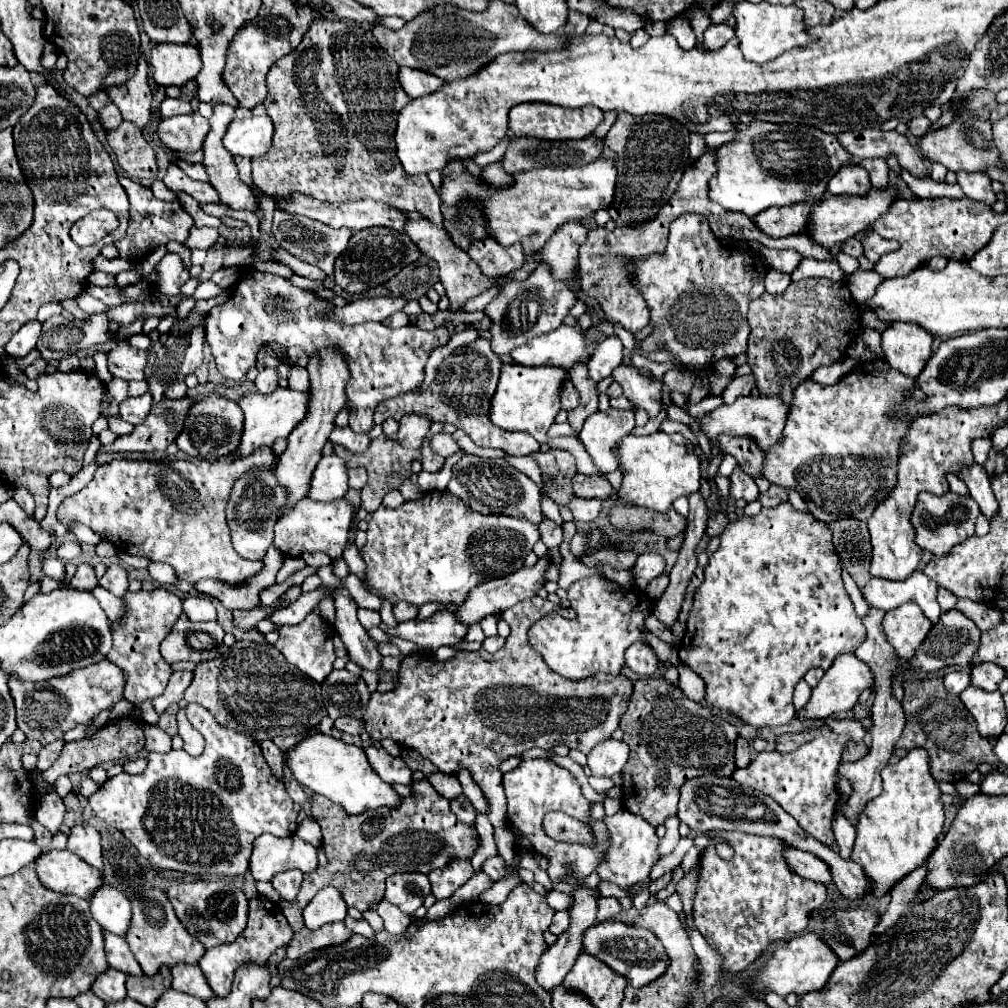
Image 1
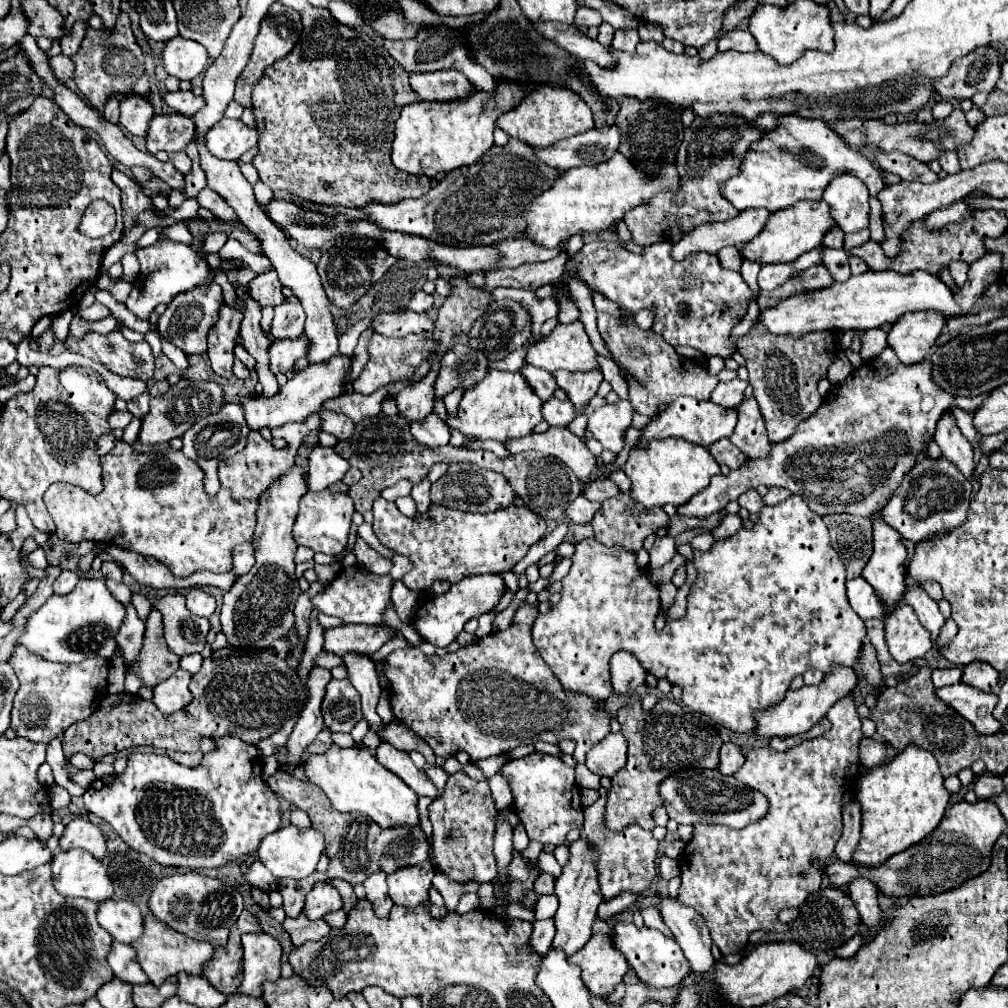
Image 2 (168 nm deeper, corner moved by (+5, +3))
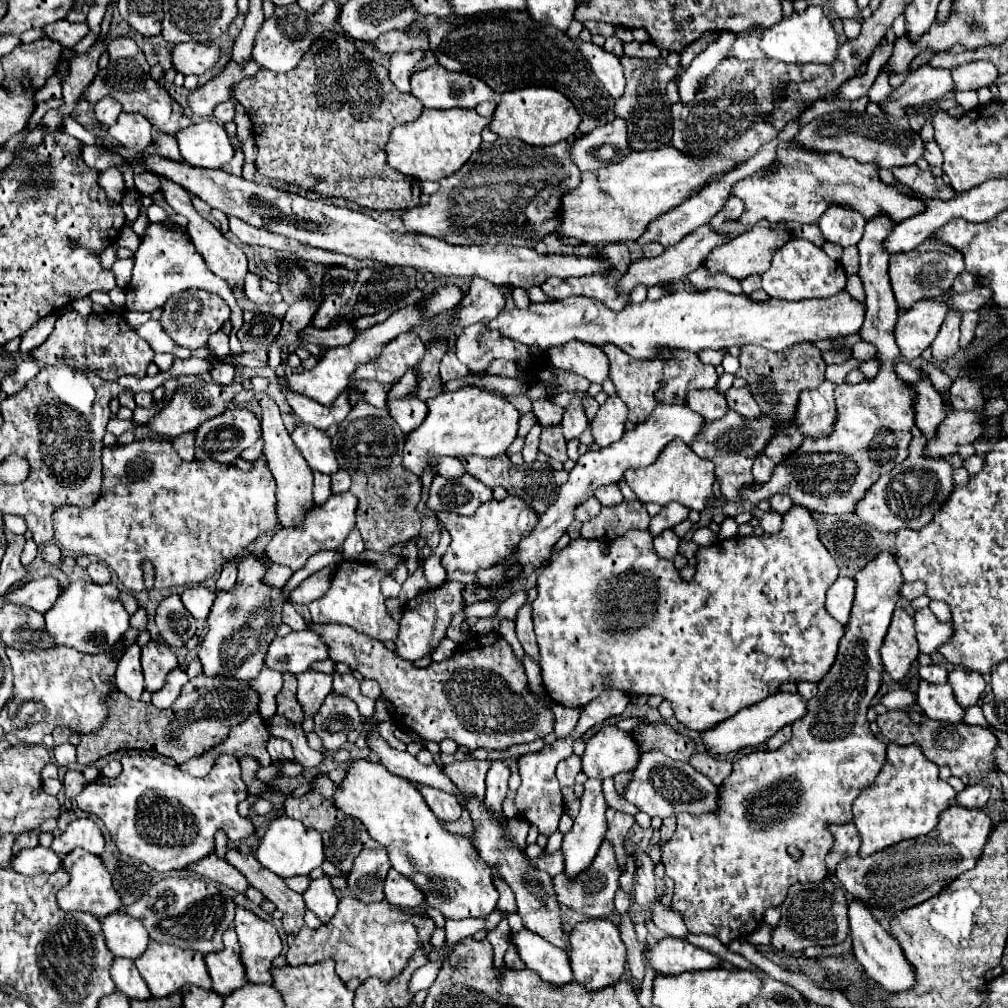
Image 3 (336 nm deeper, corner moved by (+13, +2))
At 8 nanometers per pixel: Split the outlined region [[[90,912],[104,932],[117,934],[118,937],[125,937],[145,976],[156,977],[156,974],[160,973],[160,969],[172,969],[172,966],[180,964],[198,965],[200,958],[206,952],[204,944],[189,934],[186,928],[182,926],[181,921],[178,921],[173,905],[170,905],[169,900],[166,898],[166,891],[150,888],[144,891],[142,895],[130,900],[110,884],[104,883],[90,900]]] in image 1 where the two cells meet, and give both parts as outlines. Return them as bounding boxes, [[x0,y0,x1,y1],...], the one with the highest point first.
[[90,883,132,937],[125,888,206,977]]

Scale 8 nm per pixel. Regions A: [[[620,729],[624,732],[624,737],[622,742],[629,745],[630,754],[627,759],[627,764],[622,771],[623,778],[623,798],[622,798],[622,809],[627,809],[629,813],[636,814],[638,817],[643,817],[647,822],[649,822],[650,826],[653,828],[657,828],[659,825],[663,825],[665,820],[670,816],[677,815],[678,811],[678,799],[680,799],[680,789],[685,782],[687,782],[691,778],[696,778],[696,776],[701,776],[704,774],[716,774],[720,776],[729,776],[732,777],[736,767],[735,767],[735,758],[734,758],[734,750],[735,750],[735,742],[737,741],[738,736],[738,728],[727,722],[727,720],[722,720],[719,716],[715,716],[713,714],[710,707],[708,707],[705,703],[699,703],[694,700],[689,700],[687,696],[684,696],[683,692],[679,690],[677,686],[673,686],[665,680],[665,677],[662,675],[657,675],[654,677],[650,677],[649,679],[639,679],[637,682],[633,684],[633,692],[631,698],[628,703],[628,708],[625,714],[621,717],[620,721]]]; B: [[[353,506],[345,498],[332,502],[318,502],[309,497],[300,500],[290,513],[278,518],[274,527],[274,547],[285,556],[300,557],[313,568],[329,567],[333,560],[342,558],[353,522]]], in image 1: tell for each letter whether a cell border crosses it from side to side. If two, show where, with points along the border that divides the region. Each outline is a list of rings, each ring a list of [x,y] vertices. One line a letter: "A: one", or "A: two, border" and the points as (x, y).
A: one
B: two, border (300, 557), (305, 551), (320, 551), (332, 560)

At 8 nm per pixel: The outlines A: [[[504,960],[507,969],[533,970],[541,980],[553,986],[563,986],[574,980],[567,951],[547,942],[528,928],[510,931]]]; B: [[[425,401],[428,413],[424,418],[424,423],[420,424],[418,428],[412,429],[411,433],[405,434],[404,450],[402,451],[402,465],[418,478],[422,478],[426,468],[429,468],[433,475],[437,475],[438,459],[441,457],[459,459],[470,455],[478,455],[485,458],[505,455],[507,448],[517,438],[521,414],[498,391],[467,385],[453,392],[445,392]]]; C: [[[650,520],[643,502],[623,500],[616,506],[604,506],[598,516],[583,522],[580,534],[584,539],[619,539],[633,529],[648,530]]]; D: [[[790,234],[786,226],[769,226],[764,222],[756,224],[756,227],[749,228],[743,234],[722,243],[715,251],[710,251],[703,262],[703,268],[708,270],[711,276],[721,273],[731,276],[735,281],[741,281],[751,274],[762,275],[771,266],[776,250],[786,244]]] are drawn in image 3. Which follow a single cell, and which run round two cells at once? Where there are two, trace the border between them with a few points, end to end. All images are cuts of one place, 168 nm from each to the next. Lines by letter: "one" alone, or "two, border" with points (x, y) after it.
A: two, border (509, 943), (514, 946), (517, 955), (526, 967)
B: one
C: one
D: one

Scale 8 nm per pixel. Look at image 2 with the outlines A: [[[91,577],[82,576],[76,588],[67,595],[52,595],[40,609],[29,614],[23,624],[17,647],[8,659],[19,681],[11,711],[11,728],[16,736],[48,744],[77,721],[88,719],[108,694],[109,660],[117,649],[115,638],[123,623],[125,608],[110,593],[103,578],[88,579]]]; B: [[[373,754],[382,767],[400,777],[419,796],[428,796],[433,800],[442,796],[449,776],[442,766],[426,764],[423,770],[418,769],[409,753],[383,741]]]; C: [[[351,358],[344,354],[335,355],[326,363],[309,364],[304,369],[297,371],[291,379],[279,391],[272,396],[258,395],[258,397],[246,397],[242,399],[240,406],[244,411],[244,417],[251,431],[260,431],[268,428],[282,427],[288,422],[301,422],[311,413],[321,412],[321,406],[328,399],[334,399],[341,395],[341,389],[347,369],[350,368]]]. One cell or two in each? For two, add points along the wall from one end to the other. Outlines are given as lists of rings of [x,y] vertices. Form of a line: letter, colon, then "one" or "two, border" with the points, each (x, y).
A: two, border (17, 646), (21, 645), (29, 652), (52, 662), (74, 663), (89, 657), (108, 660)
B: two, border (423, 770), (423, 773), (441, 791)
C: one

